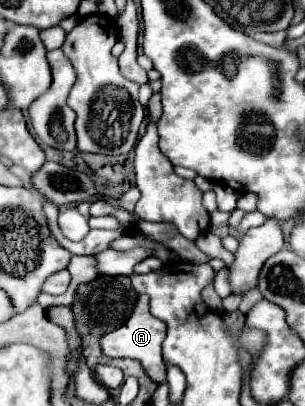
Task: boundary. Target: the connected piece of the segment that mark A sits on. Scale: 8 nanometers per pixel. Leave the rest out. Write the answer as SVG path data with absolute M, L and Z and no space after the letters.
M140 295L130 319L122 327L114 329L112 333L106 333L100 341L100 349L104 351L106 357L138 359L142 363L146 375L154 383L162 383L162 381L166 381L166 367L164 367L164 359L162 359L162 341L164 341L164 337L166 337L166 325L160 319L150 315L148 295Z

